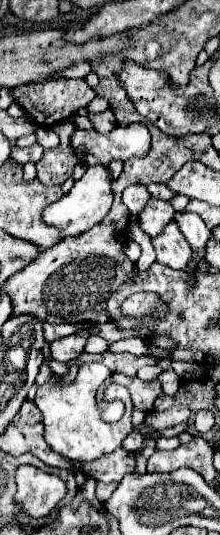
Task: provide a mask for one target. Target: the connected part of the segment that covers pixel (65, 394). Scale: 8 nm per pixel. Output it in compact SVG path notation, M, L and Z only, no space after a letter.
M83 363L79 365L79 373L77 373L77 381L71 387L55 387L57 383L57 375L51 377L49 383L45 383L43 387L37 389L37 397L35 397L35 405L39 407L41 415L43 415L43 425L45 425L45 441L49 443L49 447L59 453L59 455L75 455L75 459L79 461L93 461L99 459L105 453L115 451L117 447L121 447L123 439L133 431L131 425L131 401L129 397L125 399L125 415L117 421L117 423L105 423L99 417L99 409L95 403L95 393L97 387L111 375L111 371L103 365L103 363Z

